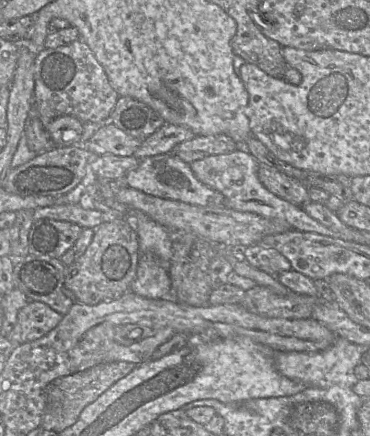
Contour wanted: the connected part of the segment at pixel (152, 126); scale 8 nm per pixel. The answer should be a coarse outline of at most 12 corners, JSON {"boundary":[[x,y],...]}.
{"boundary":[[119,96],[109,121],[140,141],[166,123],[147,104]]}

